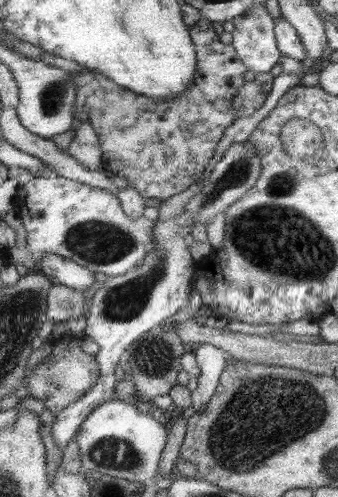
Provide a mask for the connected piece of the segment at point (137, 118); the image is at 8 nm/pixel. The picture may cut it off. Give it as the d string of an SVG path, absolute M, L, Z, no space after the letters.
M204 17L201 20L198 20L197 24L190 27L190 35L198 53L198 68L195 73L194 84L192 84L192 86L190 86L190 88L182 94L178 94L177 98L156 100L155 98L149 98L148 96L143 96L142 94L135 94L133 90L127 90L125 86L119 86L118 84L111 82L111 79L107 78L107 75L101 74L99 71L85 69L81 72L70 72L72 82L74 82L74 86L76 86L74 88L76 92L74 100L74 118L80 122L88 120L88 122L93 125L94 131L98 134L101 142L102 160L107 162L107 166L109 166L109 170L113 173L113 176L119 176L126 179L129 183L128 186L135 189L135 191L137 191L137 193L139 193L139 195L145 200L149 198L157 198L161 202L165 202L167 199L170 199L172 196L187 190L189 186L197 182L203 175L205 169L208 167L211 158L213 158L215 148L217 148L217 144L219 144L219 141L221 141L225 136L226 129L229 129L230 126L234 124L234 120L236 120L236 116L232 111L233 99L239 88L246 83L245 72L248 71L248 68L242 62L242 59L238 57L238 51L235 50L233 45L223 46L223 44L219 42L217 34L215 34L215 32L213 32L213 28L211 28L211 22Z

